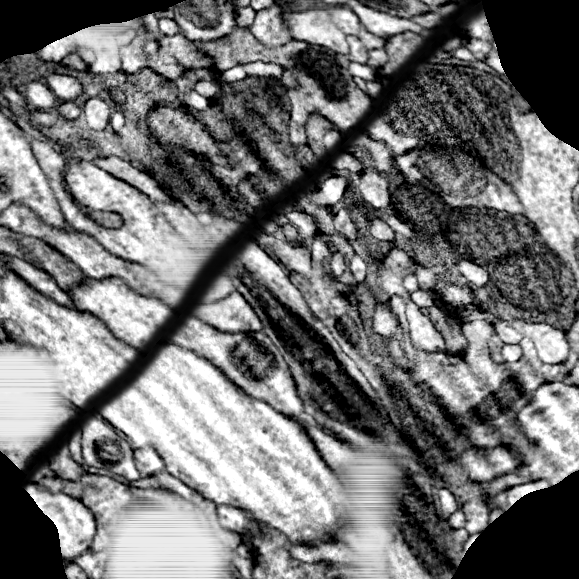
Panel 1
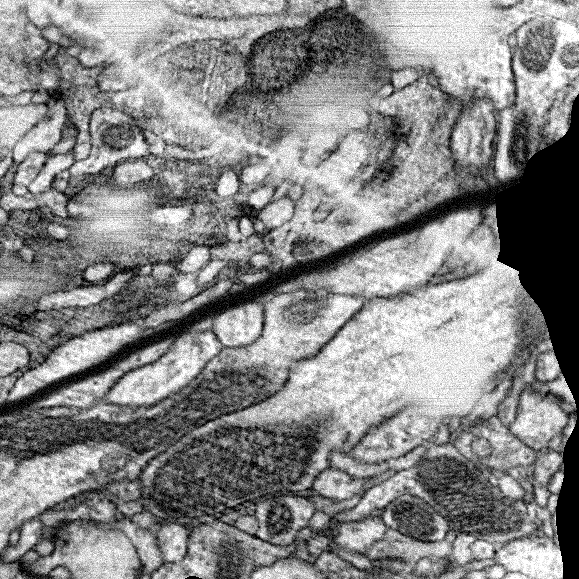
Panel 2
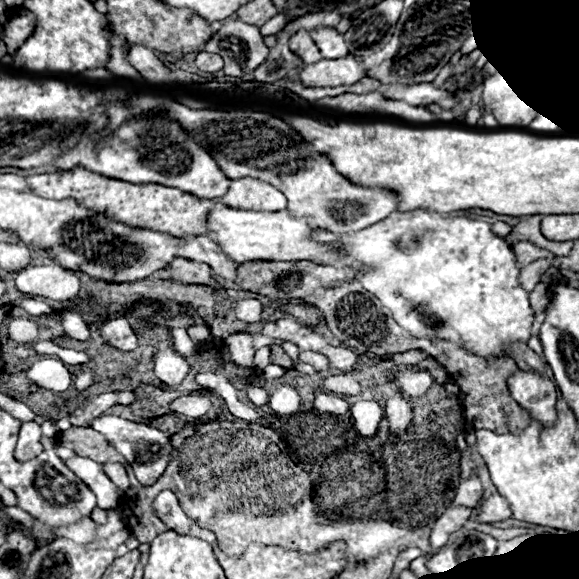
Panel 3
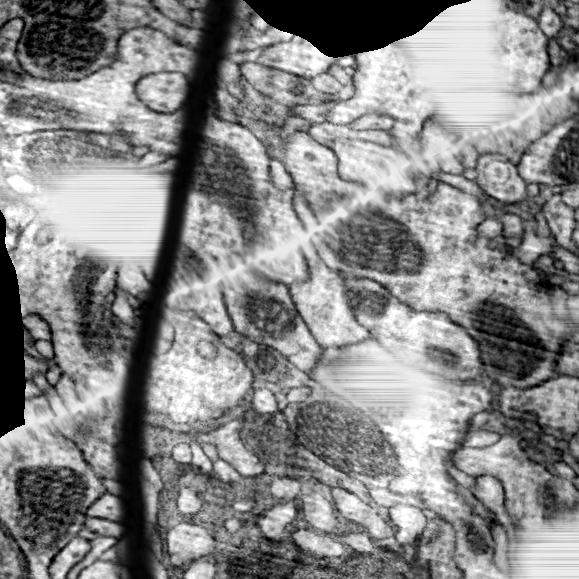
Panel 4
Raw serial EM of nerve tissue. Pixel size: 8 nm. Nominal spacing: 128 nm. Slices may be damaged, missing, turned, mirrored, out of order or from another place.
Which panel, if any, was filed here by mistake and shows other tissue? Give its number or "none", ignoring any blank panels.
none

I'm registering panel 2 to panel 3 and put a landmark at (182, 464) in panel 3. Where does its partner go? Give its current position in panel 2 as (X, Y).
(137, 128)

